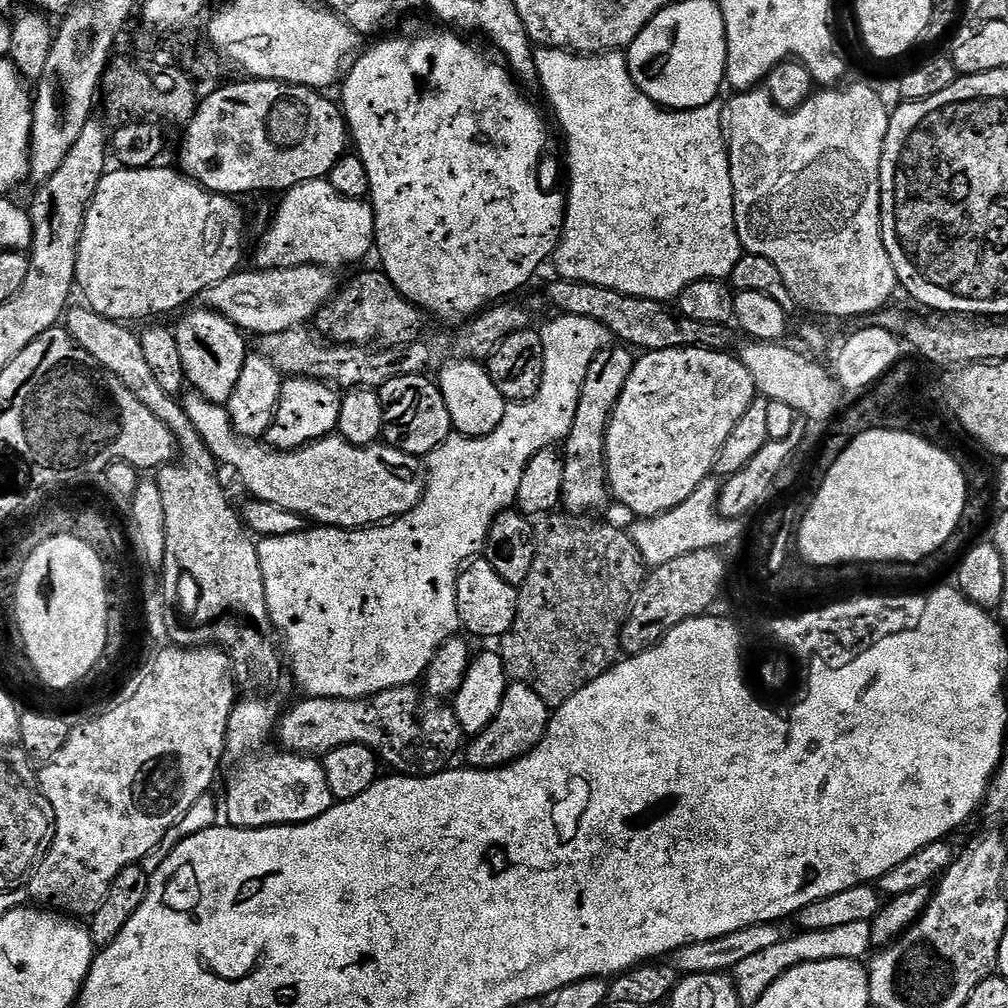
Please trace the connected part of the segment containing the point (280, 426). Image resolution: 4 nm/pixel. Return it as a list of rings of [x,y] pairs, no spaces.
[[[285,379],[280,385],[280,401],[266,437],[267,443],[285,452],[293,452],[295,448],[305,448],[307,444],[333,435],[338,429],[341,399],[341,393],[322,380]]]

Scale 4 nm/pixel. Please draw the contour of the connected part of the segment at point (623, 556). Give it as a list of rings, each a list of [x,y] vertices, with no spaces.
[[[557,510],[535,521],[534,566],[530,566],[526,582],[518,586],[520,597],[514,626],[498,641],[498,651],[509,677],[517,684],[530,686],[549,706],[565,704],[582,686],[621,659],[620,631],[624,618],[646,579],[644,559],[638,554],[631,535],[625,529],[623,532],[596,519],[600,518],[573,516]]]

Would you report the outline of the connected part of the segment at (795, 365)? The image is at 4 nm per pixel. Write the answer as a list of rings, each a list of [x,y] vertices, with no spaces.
[[[748,342],[738,352],[738,359],[744,363],[746,370],[750,370],[750,378],[754,378],[757,393],[767,401],[786,402],[786,406],[812,422],[824,420],[827,416],[835,417],[838,412],[836,403],[842,397],[842,389],[836,383],[833,373],[815,364],[811,355],[803,356],[784,346],[780,342]]]

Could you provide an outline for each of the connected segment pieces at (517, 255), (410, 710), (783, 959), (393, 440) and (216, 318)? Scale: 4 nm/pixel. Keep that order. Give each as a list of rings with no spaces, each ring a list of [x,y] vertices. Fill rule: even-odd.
[[[452,30],[444,31],[448,32],[432,32],[429,36],[416,36],[413,40],[377,39],[373,48],[368,48],[365,52],[363,49],[351,61],[342,80],[344,89],[341,90],[339,99],[342,101],[342,111],[355,155],[362,158],[366,174],[370,174],[370,203],[372,213],[376,215],[374,248],[377,253],[380,251],[384,275],[390,278],[390,282],[394,282],[394,286],[407,300],[425,313],[437,312],[440,316],[468,318],[511,297],[508,295],[518,291],[539,270],[540,263],[555,253],[564,229],[566,204],[561,197],[559,200],[558,197],[544,192],[540,185],[540,155],[548,148],[548,124],[544,121],[543,114],[520,93],[521,85],[503,63],[495,64],[486,53],[467,44],[463,35]]]
[[[409,686],[407,688],[391,688],[390,690],[382,690],[376,696],[369,696],[367,700],[347,700],[346,698],[318,698],[317,696],[309,696],[307,698],[301,699],[301,704],[296,704],[292,709],[285,711],[283,715],[281,715],[280,722],[278,725],[278,744],[283,751],[286,752],[295,752],[301,756],[311,756],[313,758],[323,758],[330,750],[334,750],[338,746],[346,746],[347,744],[365,744],[367,748],[372,748],[376,751],[376,755],[380,757],[381,761],[385,765],[388,764],[389,769],[395,770],[400,774],[411,774],[413,776],[422,776],[425,774],[431,774],[433,772],[443,772],[445,768],[449,767],[453,763],[452,755],[455,754],[456,751],[461,751],[462,741],[465,739],[464,731],[460,729],[460,723],[458,722],[458,718],[456,717],[455,712],[452,711],[451,707],[444,706],[444,708],[435,708],[432,703],[429,702],[422,695],[420,697],[421,689],[416,686]]]
[[[853,922],[846,926],[838,926],[834,930],[818,930],[817,932],[800,930],[797,933],[797,936],[796,933],[789,935],[787,940],[778,942],[776,946],[769,946],[766,950],[761,950],[758,954],[753,954],[750,958],[738,962],[734,969],[734,979],[741,1005],[755,1006],[758,998],[762,998],[762,994],[766,994],[766,990],[774,986],[776,979],[794,966],[823,960],[863,961],[874,948],[869,922]]]
[[[424,374],[390,378],[390,382],[378,390],[384,419],[383,443],[421,458],[427,458],[454,432],[452,415],[446,406],[446,398],[440,392],[440,385],[435,379],[428,378]]]
[[[196,306],[188,311],[185,311],[179,317],[181,320],[174,324],[178,354],[182,354],[185,381],[191,387],[193,384],[203,399],[212,404],[227,405],[230,394],[234,394],[234,386],[238,386],[242,366],[250,354],[250,348],[244,341],[247,340],[245,333],[222,314],[211,309]],[[192,310],[193,312],[188,312]]]

